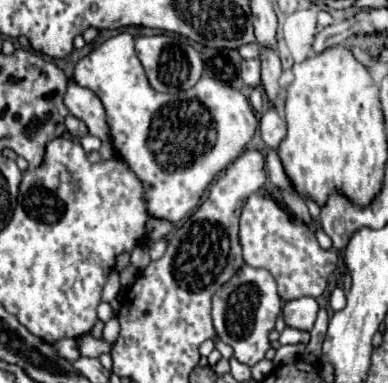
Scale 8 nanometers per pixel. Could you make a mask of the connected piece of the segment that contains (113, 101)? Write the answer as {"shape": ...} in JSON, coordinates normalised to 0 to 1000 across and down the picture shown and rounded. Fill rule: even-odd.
{"shape":[[[312,84],[271,104],[229,146],[209,151],[193,172],[188,209],[204,225],[240,235],[260,256],[276,287],[296,402],[317,413],[338,433],[338,444],[363,465],[379,507],[384,559],[436,580],[461,580],[508,546],[534,486],[631,392],[637,371],[652,360],[657,334],[668,324],[642,261],[616,235],[554,204],[518,204],[497,230],[487,230],[487,240],[399,240],[379,214],[358,151],[348,146],[343,94],[327,84]]]}

